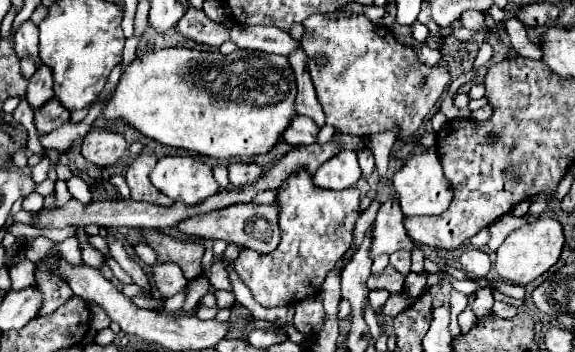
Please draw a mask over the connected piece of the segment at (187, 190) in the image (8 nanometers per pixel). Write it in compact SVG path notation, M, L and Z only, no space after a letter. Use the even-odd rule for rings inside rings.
M190 155L158 159L150 181L160 193L184 205L196 205L220 189L212 177L212 167Z

